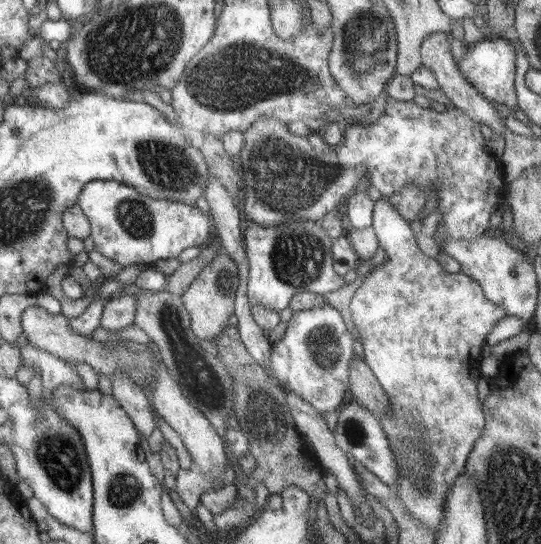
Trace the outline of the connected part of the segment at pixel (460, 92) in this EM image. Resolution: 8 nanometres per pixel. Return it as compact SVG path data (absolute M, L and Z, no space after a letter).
M437 32L432 36L427 36L423 41L421 53L423 53L424 65L433 69L440 85L439 88L443 89L443 93L453 102L453 105L468 114L470 118L473 118L473 121L481 122L481 125L488 125L494 131L494 134L504 136L505 118L459 72L459 67L455 63L445 32Z

